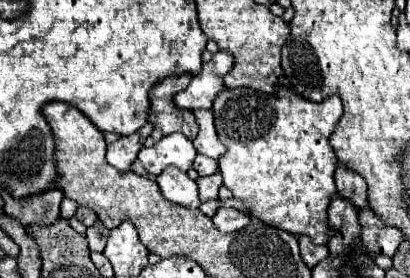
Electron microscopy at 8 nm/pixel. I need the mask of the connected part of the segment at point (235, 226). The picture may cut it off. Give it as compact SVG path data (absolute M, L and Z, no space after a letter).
M219 208L211 220L213 220L215 228L221 230L221 232L237 232L237 230L241 230L243 226L247 226L251 218L249 218L247 214L243 214L241 210Z

